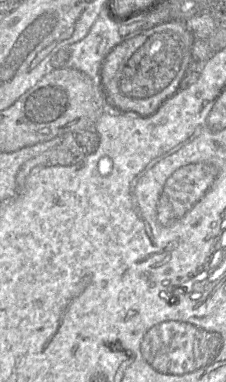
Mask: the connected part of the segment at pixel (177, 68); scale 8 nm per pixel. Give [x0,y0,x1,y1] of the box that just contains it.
[100,21,195,116]

